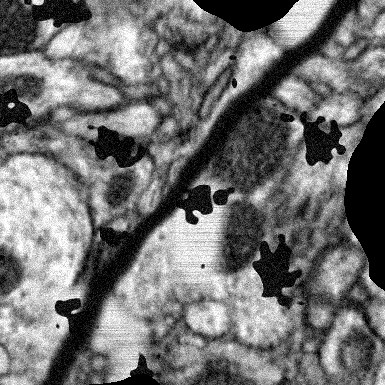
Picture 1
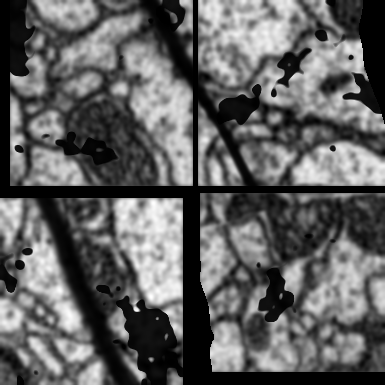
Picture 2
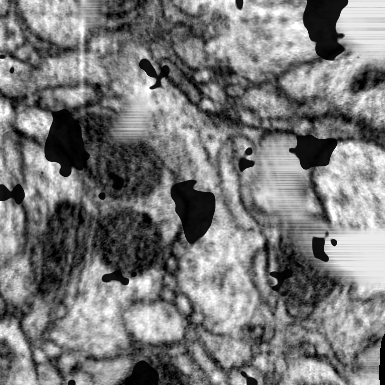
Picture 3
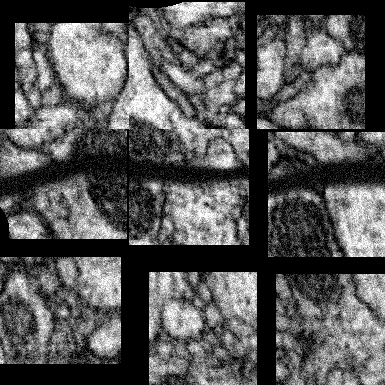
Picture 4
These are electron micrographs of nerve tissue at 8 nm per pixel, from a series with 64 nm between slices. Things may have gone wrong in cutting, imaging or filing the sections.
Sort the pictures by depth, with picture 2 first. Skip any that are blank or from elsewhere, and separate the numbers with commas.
2, 3, 1, 4

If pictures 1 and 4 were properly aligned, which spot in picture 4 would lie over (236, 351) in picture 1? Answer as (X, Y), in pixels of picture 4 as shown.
(157, 351)

